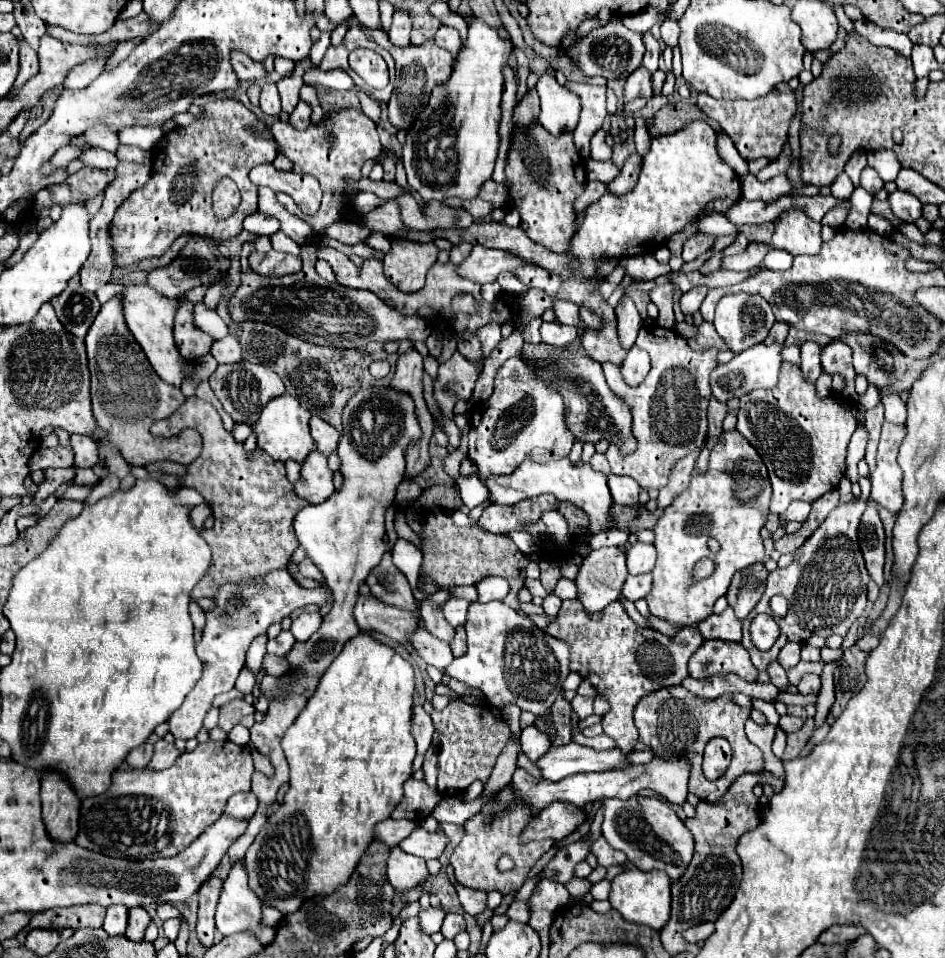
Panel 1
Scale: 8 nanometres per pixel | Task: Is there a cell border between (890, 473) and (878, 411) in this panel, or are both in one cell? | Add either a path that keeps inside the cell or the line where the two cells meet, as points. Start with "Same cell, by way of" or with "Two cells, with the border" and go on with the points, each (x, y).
Two cells, with the border (870, 475), (875, 471), (877, 448), (881, 437), (882, 425), (885, 422)

